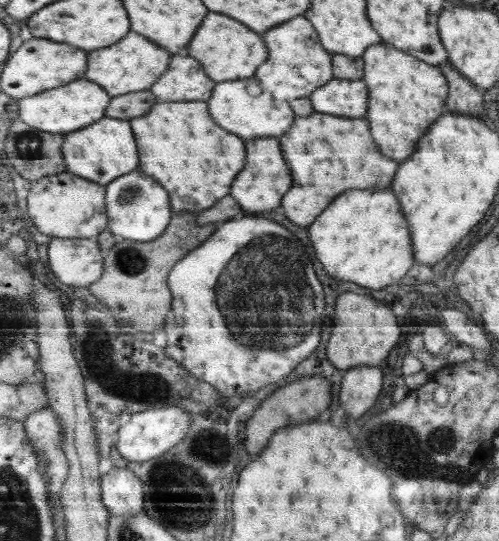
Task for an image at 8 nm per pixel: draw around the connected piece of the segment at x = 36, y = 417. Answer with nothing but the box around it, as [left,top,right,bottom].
[25,407,70,504]

